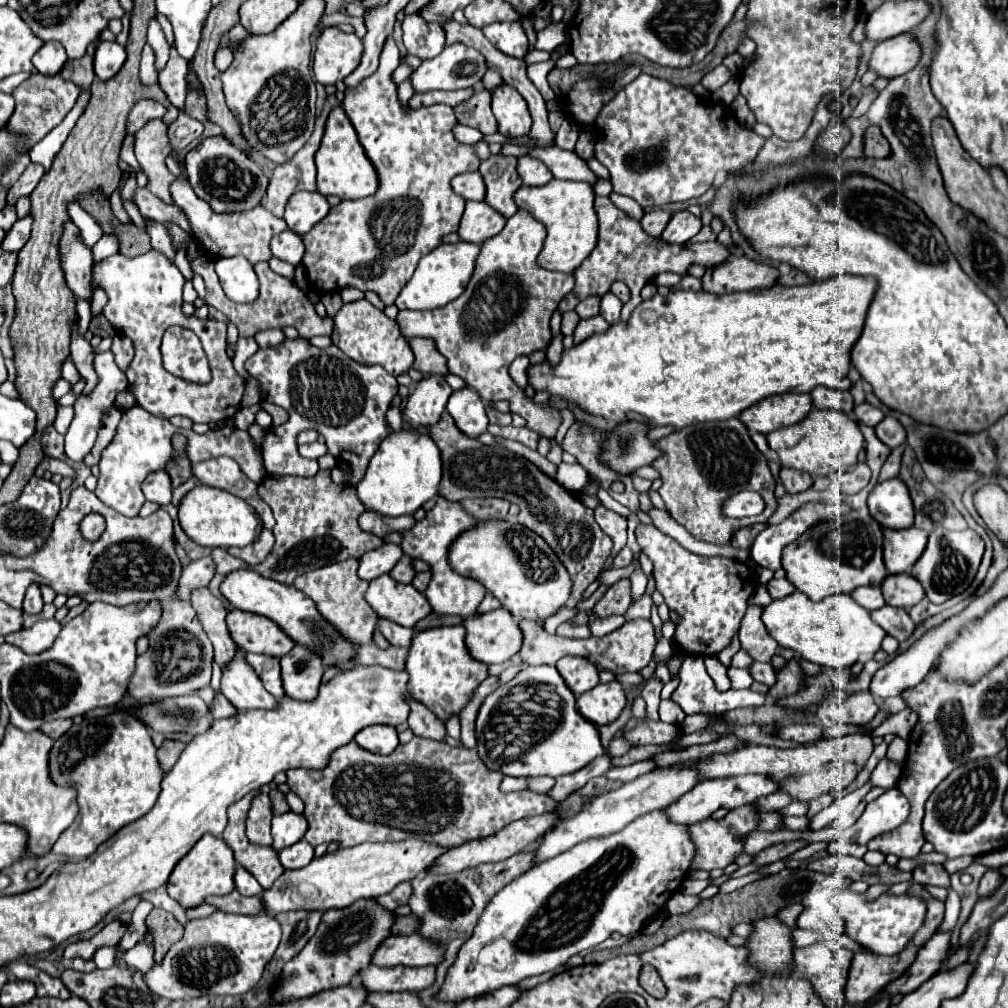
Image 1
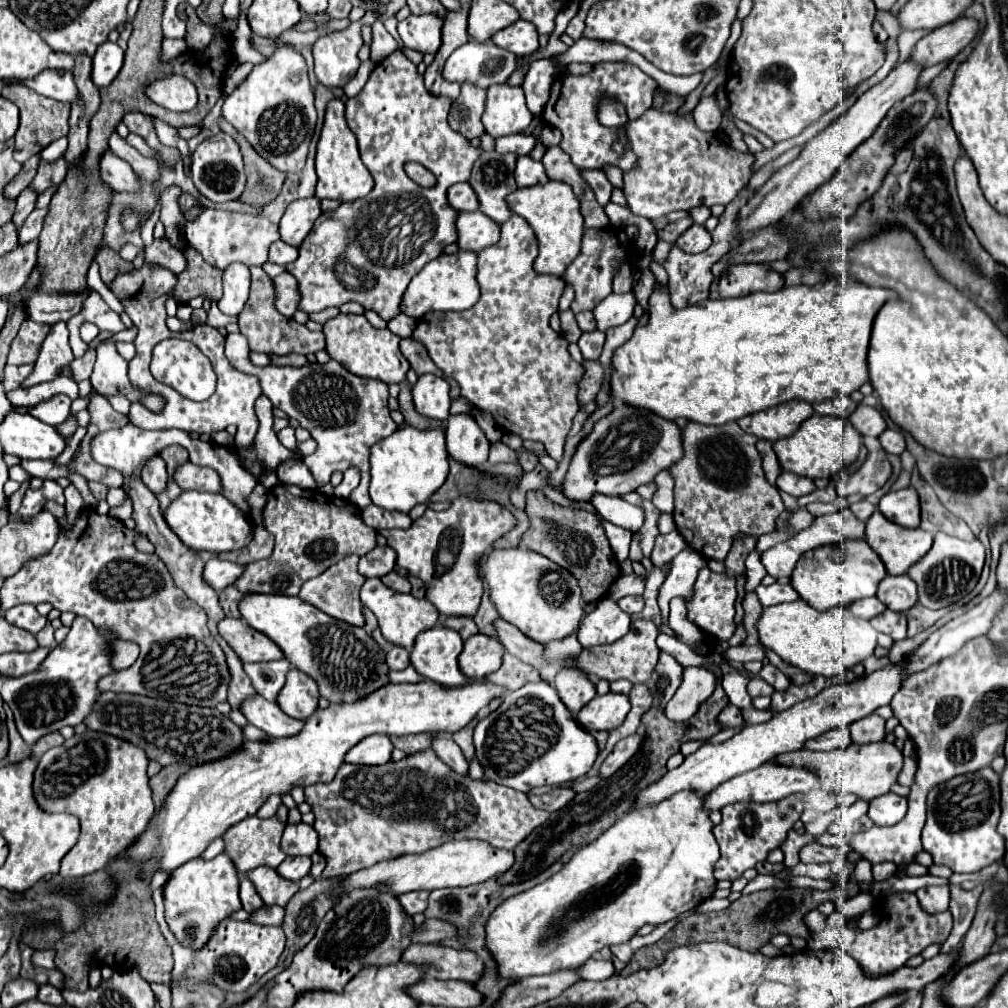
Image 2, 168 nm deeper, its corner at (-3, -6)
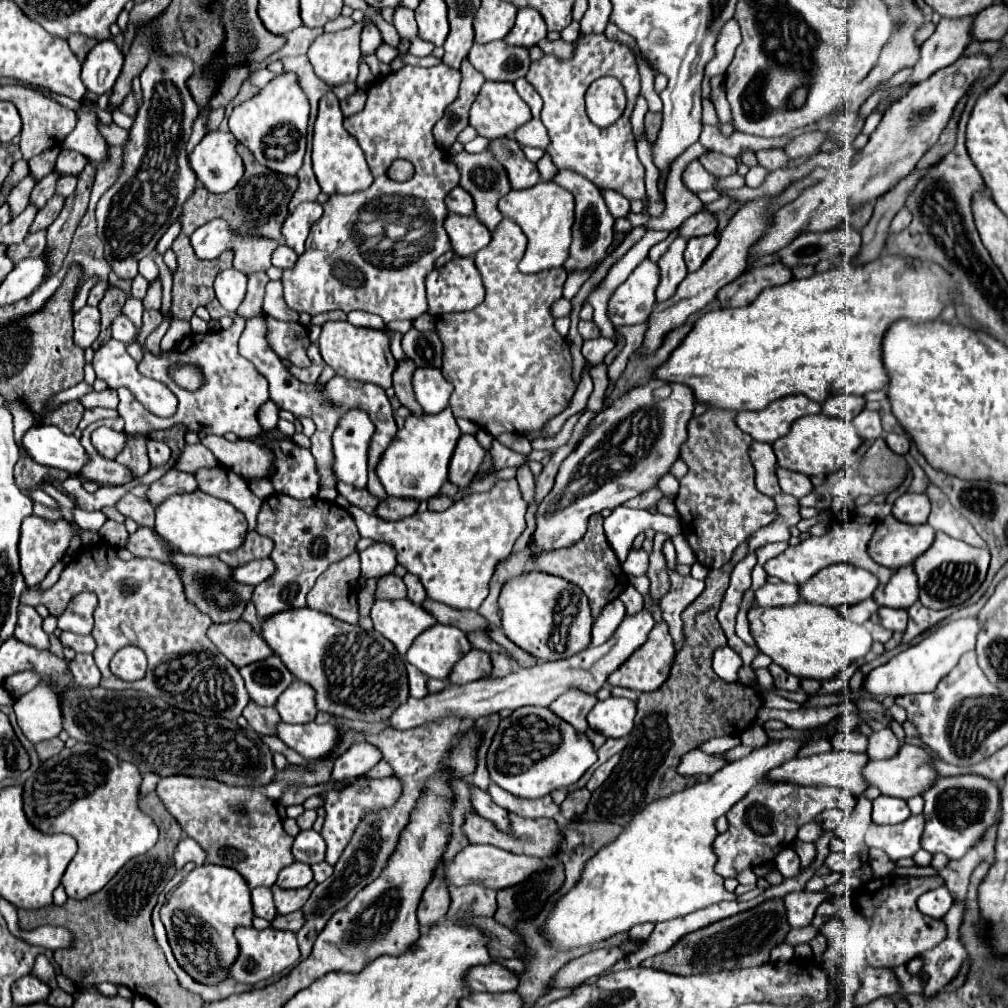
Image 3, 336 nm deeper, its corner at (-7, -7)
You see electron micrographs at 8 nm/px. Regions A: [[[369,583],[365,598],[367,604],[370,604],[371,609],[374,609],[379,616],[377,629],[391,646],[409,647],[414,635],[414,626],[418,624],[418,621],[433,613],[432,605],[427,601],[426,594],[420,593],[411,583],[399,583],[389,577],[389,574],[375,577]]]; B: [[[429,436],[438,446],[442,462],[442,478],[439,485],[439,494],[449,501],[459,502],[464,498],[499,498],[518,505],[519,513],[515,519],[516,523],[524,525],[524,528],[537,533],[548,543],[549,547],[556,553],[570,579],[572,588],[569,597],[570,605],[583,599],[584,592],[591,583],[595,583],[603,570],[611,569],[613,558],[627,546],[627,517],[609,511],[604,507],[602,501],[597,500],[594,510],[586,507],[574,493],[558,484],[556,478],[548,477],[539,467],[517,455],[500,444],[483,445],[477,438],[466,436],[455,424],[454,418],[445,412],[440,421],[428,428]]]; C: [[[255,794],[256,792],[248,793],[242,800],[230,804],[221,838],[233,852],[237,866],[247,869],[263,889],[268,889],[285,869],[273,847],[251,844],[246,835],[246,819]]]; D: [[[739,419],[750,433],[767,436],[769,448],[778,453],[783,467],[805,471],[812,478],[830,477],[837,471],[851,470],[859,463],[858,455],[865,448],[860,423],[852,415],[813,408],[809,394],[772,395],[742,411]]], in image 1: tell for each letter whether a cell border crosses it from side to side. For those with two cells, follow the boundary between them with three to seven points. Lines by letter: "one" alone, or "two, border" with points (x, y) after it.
A: two, border (379, 618), (384, 617), (412, 628)
B: two, border (593, 510), (595, 522), (610, 537), (613, 543), (611, 552), (603, 564), (603, 569)
C: one
D: two, border (813, 408), (797, 422), (773, 430), (767, 436)

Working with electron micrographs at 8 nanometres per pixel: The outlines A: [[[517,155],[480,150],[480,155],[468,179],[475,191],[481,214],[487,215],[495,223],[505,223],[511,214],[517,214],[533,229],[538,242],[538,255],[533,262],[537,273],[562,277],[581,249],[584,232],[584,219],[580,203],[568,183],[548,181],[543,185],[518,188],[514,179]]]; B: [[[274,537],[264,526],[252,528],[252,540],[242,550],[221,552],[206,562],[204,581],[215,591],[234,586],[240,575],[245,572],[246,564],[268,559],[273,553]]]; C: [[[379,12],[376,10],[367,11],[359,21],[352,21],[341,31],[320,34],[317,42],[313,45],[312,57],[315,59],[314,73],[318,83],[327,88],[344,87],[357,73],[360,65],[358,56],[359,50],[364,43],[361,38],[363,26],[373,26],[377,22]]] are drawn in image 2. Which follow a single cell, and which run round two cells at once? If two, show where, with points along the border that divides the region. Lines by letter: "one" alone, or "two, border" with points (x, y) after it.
A: two, border (518, 188), (514, 189), (504, 199), (505, 204), (512, 213)
B: two, border (216, 555), (222, 559), (245, 565)
C: one

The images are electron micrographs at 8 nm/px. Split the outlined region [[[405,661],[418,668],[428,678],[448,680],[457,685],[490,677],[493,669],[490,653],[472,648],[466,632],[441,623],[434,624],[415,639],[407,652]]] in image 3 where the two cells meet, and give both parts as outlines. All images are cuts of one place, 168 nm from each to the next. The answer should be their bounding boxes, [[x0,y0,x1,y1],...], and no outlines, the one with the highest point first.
[[405,623,471,681],[448,647,492,685]]

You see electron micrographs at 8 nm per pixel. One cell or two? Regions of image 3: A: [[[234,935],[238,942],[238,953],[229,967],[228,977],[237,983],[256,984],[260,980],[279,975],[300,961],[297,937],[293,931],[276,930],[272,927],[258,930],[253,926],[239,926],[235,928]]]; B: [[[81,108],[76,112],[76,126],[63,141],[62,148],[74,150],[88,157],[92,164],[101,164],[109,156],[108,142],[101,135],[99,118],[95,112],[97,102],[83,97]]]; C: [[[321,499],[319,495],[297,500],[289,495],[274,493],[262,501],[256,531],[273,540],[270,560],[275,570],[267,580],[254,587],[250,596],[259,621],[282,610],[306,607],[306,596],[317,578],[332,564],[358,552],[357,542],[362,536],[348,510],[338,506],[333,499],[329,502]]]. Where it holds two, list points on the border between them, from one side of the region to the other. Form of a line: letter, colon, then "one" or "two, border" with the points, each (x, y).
A: one
B: one
C: one

